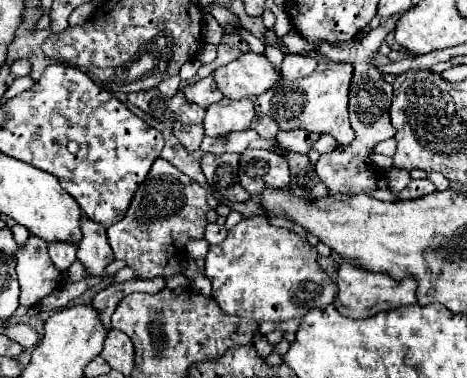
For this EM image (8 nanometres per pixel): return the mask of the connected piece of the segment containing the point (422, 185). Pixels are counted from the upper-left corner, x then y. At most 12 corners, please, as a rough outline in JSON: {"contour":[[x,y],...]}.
{"contour":[[411,180],[399,194],[401,200],[435,192],[425,180]]}

